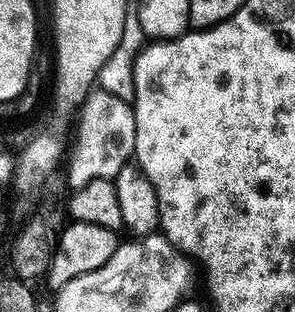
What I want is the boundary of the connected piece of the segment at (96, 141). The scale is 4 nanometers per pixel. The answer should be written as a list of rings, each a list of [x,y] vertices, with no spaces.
[[[96,88],[80,105],[76,120],[76,143],[73,146],[71,143],[70,153],[66,158],[69,187],[85,186],[90,184],[90,180],[99,178],[114,180],[120,169],[133,161],[136,152],[134,144],[136,121],[132,106],[123,102],[118,96]]]

